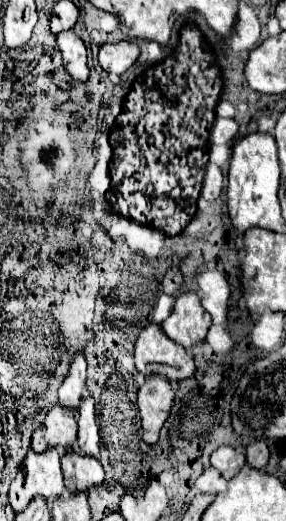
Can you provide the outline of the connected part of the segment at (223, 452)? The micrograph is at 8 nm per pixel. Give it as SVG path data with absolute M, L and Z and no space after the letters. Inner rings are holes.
M219 447L211 453L211 465L223 475L223 479L233 479L245 465L245 453L235 447Z

